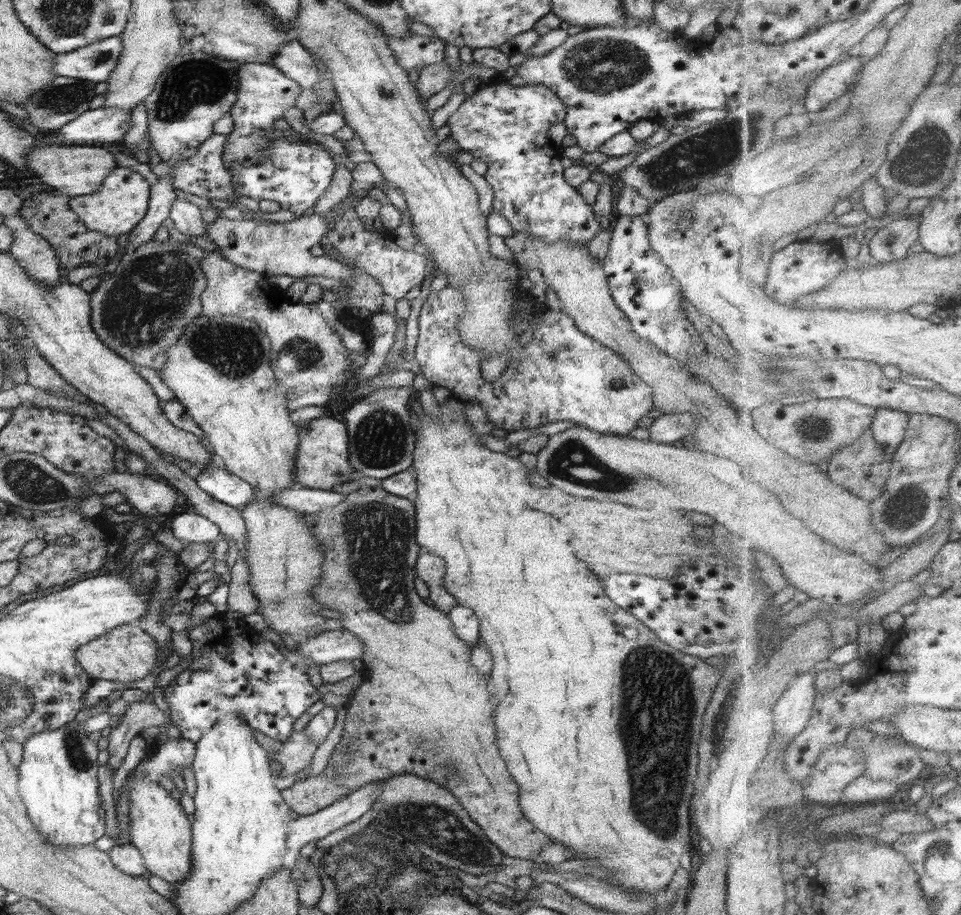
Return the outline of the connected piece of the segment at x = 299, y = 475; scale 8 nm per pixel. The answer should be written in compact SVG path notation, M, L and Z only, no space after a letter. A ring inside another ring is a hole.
M316 418L309 422L298 423L298 449L296 449L296 459L294 459L294 480L298 486L312 488L316 490L330 491L337 484L350 482L350 476L356 472L348 460L348 434L346 425L336 418Z

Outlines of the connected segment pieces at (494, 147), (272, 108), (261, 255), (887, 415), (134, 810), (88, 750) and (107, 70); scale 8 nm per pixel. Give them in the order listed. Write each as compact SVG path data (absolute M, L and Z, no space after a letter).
M505 82L491 83L478 88L473 95L463 101L458 109L446 120L450 128L449 138L461 152L467 151L474 159L488 165L485 179L494 190L493 212L498 213L511 224L513 230L532 234L536 240L554 244L558 240L572 240L576 246L588 244L600 229L602 223L593 212L593 206L584 201L576 188L564 179L559 148L551 145L548 130L554 124L563 122L567 106L560 97L546 86L512 86Z
M240 63L238 65L238 89L236 102L230 109L230 116L234 123L234 130L227 135L227 142L223 153L223 164L229 174L233 174L233 164L241 162L259 162L261 154L278 139L265 139L264 135L276 130L274 122L284 118L284 112L296 106L296 99L302 88L296 80L288 78L272 63Z
M333 212L321 216L297 217L286 223L268 224L257 220L229 220L219 217L212 222L206 221L205 236L220 248L220 253L226 260L239 268L249 272L258 272L269 278L271 276L290 276L294 279L301 277L323 276L335 280L347 280L351 277L349 266L327 257L325 254L314 256L310 248L314 244L320 244L322 236L332 230L337 218Z
M894 408L878 409L880 409L880 412L876 414L876 420L872 427L874 435L878 444L882 448L886 448L886 454L894 456L906 440L912 413L894 410Z
M134 777L128 785L130 806L130 844L136 846L145 860L148 874L156 874L176 886L180 879L190 873L192 860L192 828L188 815L180 805L178 795L168 793L156 781L148 777Z
M74 719L56 730L44 730L40 734L34 734L22 744L23 760L17 769L18 792L34 828L42 832L52 846L86 846L94 844L105 834L106 812L98 794L99 750L89 735L84 724Z
M120 37L104 38L78 50L58 53L52 59L56 77L80 78L90 82L104 82L114 71L122 53Z

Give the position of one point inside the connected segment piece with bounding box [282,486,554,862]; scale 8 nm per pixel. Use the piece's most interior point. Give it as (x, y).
(422, 709)

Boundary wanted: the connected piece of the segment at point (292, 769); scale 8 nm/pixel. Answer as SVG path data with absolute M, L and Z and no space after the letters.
M306 729L294 731L277 752L267 752L269 760L282 765L281 776L288 777L307 768L318 750L318 743L308 737Z

